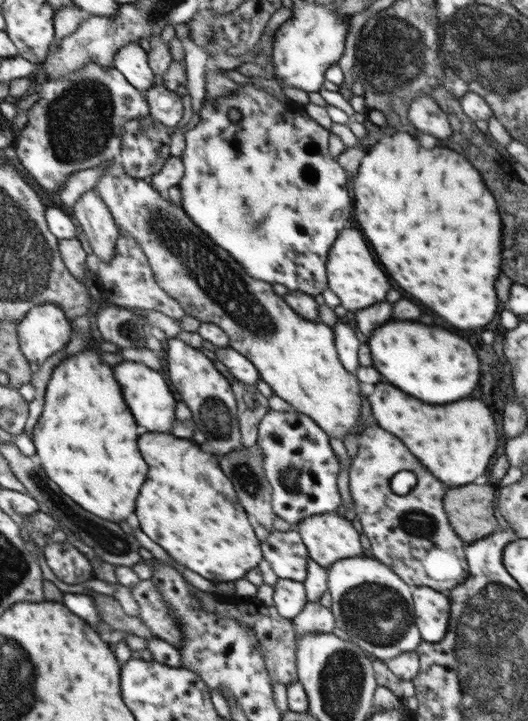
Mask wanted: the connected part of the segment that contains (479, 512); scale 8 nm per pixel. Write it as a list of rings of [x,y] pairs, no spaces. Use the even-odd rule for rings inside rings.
[[[468,484],[447,490],[443,507],[455,533],[466,546],[499,530],[494,517],[495,488],[485,485]]]

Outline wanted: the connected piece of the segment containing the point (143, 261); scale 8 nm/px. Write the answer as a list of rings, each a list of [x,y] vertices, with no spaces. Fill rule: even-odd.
[[[120,232],[118,241],[116,241],[116,247],[114,247],[114,254],[115,257],[110,262],[102,262],[96,255],[88,255],[86,266],[97,274],[98,282],[102,282],[104,286],[116,282],[118,288],[110,288],[108,292],[118,294],[118,298],[122,298],[120,300],[122,302],[120,304],[121,308],[131,308],[133,311],[138,312],[158,310],[158,312],[170,316],[175,321],[186,316],[180,303],[170,298],[156,284],[148,259],[142,249],[140,249],[140,245],[134,241],[134,238],[121,234]]]

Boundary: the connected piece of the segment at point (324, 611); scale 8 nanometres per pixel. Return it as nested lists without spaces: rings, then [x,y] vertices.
[[[307,602],[306,607],[292,619],[297,642],[306,632],[333,633],[336,631],[334,614],[329,608],[324,608],[320,603]]]

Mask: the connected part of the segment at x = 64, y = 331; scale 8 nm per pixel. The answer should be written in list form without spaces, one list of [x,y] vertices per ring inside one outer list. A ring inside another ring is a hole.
[[[46,303],[35,306],[17,324],[20,350],[29,362],[41,365],[55,352],[62,351],[72,338],[71,323],[68,314],[57,304]]]

